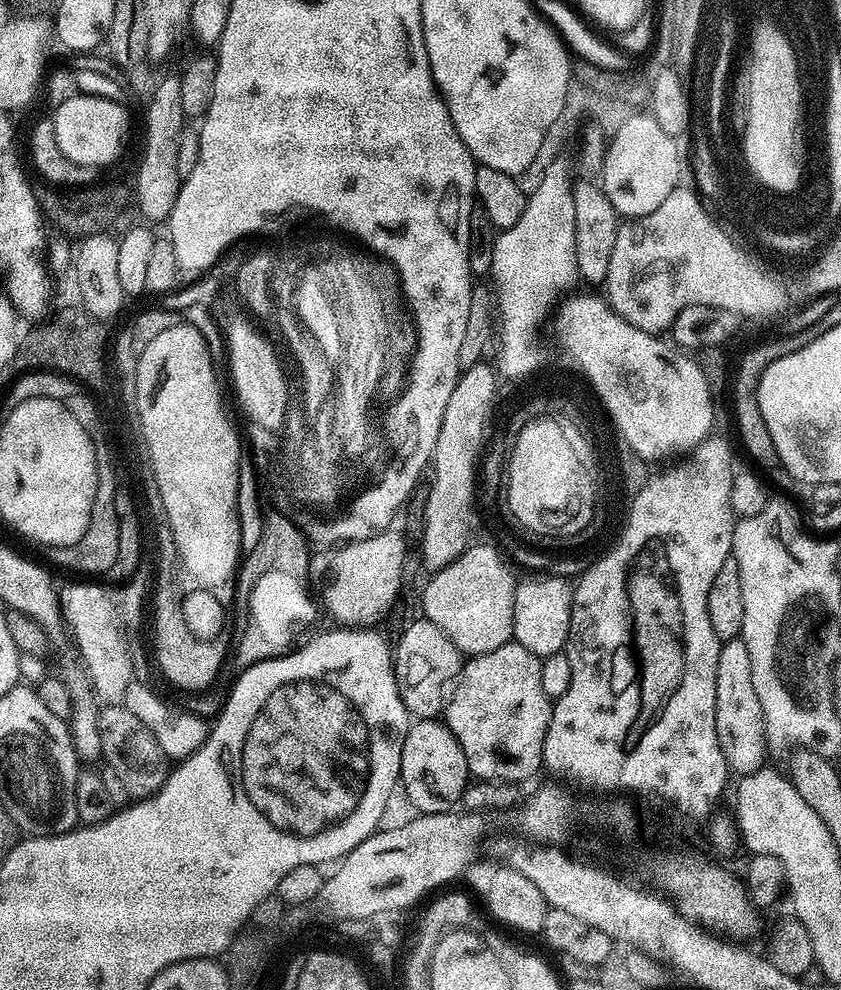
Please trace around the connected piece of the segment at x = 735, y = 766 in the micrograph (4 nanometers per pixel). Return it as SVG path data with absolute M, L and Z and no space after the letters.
M725 640L718 654L718 678L716 679L716 733L729 769L737 777L765 767L770 733L764 723L762 702L750 682L750 653L743 640Z

